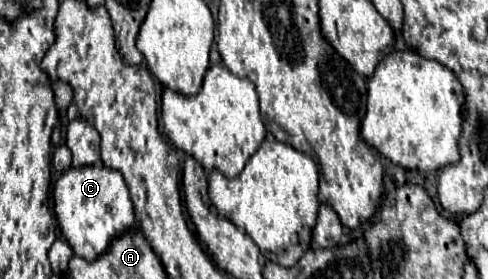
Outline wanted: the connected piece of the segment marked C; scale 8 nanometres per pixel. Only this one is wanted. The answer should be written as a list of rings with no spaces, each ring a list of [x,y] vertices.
[[[105,166],[69,168],[53,188],[55,216],[73,252],[85,260],[95,260],[109,248],[109,242],[135,224],[135,210],[129,188],[121,172]]]

